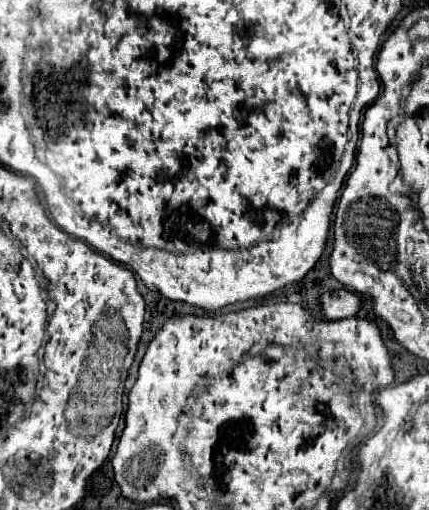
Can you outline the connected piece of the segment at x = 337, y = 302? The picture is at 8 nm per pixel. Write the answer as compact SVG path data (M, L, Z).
M345 288L325 292L323 296L319 296L319 308L325 320L341 320L341 318L355 316L359 306L361 306L359 296Z

